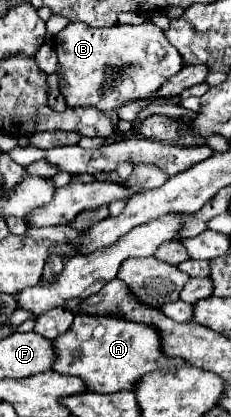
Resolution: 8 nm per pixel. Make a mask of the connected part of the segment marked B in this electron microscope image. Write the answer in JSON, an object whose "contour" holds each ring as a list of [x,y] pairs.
{"contour":[[[69,23],[59,33],[59,39],[55,39],[53,45],[59,57],[59,85],[67,101],[67,107],[97,107],[101,111],[111,111],[129,101],[147,99],[183,67],[179,51],[163,37],[163,31],[151,23],[113,25],[109,29],[95,29],[83,23]]]}

